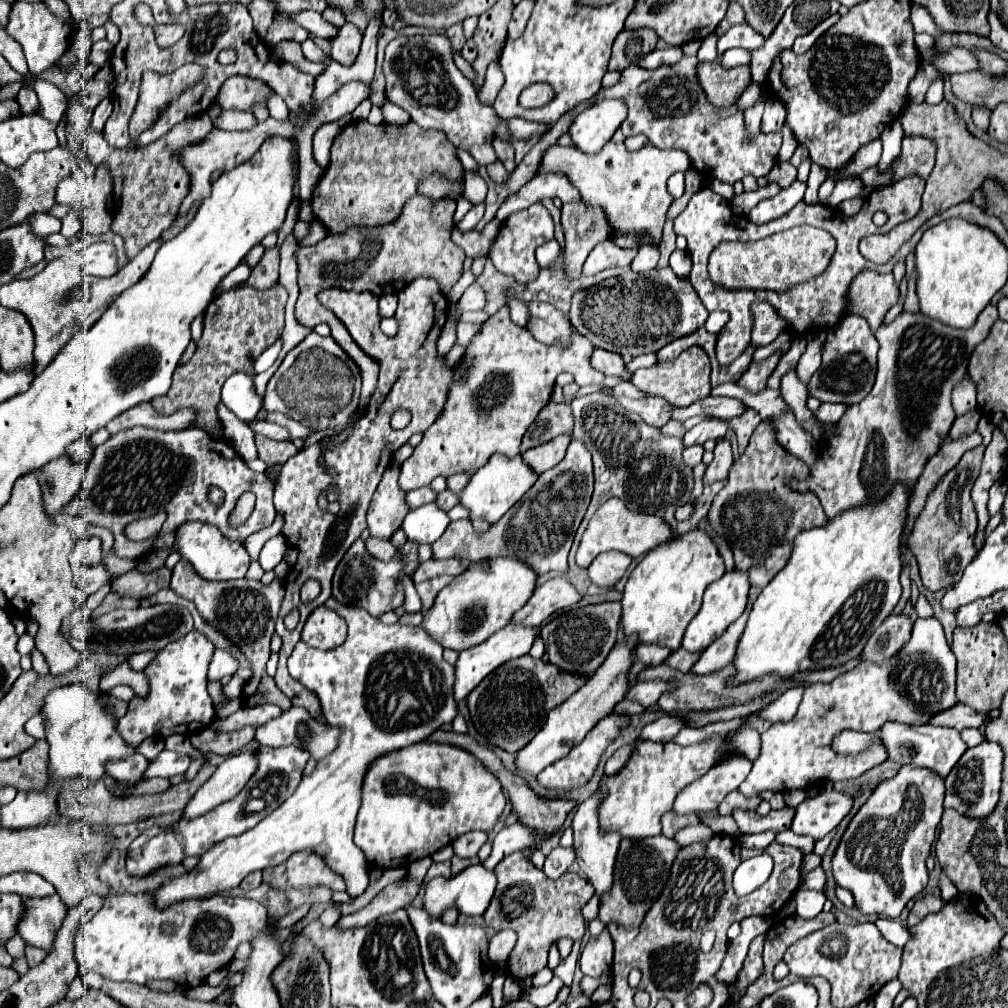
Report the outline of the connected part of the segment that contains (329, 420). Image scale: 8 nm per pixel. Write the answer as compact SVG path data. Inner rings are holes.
M310 332L296 348L292 348L288 352L277 371L270 378L266 394L264 394L264 410L278 410L278 412L288 414L294 420L310 426L310 428L316 424L318 430L326 430L330 426L338 428L336 424L346 422L352 416L352 412L358 410L358 402L360 402L360 374L358 370L354 361L348 357L346 352L342 350L342 346L332 336L324 338L316 332ZM324 350L332 352L334 356ZM350 368L354 370L354 374ZM316 392L328 392L328 394L318 396Z

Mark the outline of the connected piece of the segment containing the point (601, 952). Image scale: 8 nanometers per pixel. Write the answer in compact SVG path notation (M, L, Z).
M604 930L598 938L590 938L590 942L586 944L580 956L582 974L600 978L612 964L612 952L614 952L614 946L612 946L612 938L608 930Z

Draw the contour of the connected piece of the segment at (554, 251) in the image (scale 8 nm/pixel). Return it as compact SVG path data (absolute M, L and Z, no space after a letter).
M552 238L546 244L542 244L542 246L536 248L536 260L538 260L538 264L542 268L548 268L550 270L554 266L554 262L558 260L560 252L562 252L562 246L558 244L556 238Z

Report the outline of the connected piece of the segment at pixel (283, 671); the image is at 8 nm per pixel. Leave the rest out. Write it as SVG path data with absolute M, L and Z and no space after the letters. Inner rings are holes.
M416 278L410 284L406 284L406 288L398 296L400 296L400 302L398 302L398 310L394 314L394 318L398 322L398 332L396 332L396 336L386 336L380 328L379 297L374 296L372 292L346 292L340 288L326 288L318 294L318 300L340 318L340 322L348 328L348 332L356 340L356 344L368 356L380 360L382 366L380 366L380 376L378 376L378 388L370 400L368 412L362 416L360 422L356 422L350 438L346 442L334 446L332 450L324 452L324 464L318 462L318 458L322 454L320 444L312 444L310 448L300 450L296 456L292 456L284 464L284 468L276 480L276 488L274 488L274 506L278 512L284 514L284 520L286 520L282 534L288 538L288 542L292 546L298 548L298 562L288 572L286 582L284 582L286 596L284 596L278 624L276 624L276 634L282 638L282 648L280 648L280 662L278 662L278 670L276 670L274 678L276 678L278 688L292 700L292 704L306 708L314 718L318 718L322 714L318 696L314 696L314 692L310 692L306 686L298 684L298 680L294 680L290 676L288 666L286 666L290 652L294 650L294 644L300 642L304 622L310 616L310 612L316 606L324 604L326 598L330 598L332 574L334 574L338 562L342 560L344 552L352 546L354 540L360 538L362 530L366 528L366 510L368 510L372 494L382 478L382 472L386 468L386 466L378 466L384 448L388 448L390 452L396 452L402 444L406 444L406 440L412 434L424 432L430 428L430 424L442 412L448 382L452 378L452 368L446 368L444 360L436 356L436 340L438 340L440 330L448 316L446 314L448 300L440 292L436 280ZM400 408L408 410L412 414L412 420L406 428L394 430L390 420L392 420L392 414ZM330 484L336 484L340 488L340 512L338 514L330 514L330 512L324 512L318 508L318 494L324 488L328 488ZM308 578L318 580L322 586L322 592L314 602L302 604L298 594L300 594L302 584ZM294 608L300 610L300 620L294 630L288 630L284 626L284 616L288 612L292 612Z

